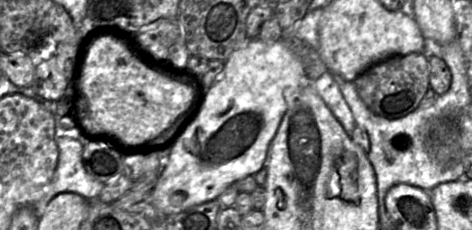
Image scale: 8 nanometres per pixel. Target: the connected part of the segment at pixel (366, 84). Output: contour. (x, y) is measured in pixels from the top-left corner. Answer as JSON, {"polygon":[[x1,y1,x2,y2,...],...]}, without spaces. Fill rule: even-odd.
{"polygon":[[425,53,393,55,381,60,358,75,353,83,360,98,376,114,398,119,414,111,430,89,430,65]]}

